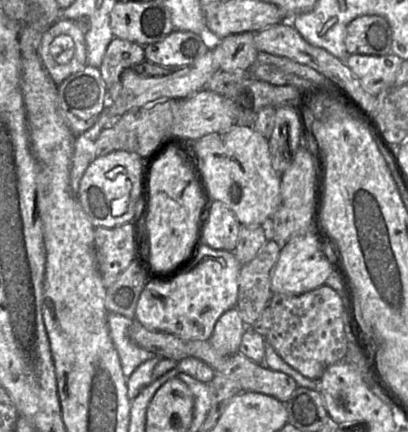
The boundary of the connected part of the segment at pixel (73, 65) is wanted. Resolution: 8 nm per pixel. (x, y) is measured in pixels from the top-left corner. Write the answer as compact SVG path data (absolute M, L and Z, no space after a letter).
M60 17L47 28L40 40L39 56L58 86L86 65L86 43L78 21Z

